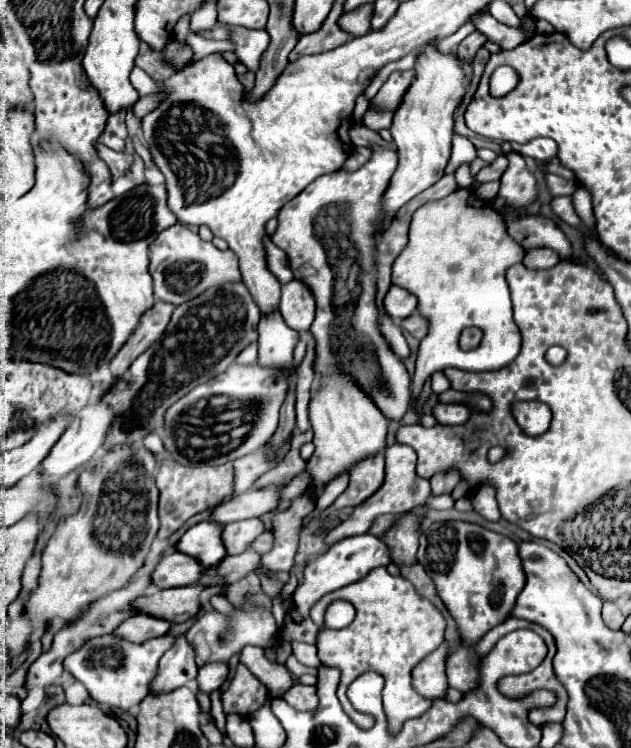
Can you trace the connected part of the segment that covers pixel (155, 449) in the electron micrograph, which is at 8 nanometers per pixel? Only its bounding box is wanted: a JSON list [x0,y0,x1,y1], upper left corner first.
[145,432,165,454]

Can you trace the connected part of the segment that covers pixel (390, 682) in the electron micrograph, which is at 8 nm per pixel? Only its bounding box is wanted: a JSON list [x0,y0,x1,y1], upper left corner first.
[311,567,445,732]

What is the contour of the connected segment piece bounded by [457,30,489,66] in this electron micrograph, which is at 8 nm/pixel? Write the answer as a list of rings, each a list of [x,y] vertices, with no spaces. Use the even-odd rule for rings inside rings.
[[[475,30],[475,32],[471,32],[471,34],[457,46],[457,54],[459,54],[461,60],[469,66],[471,60],[473,60],[473,56],[475,56],[475,52],[477,52],[487,40],[489,40],[489,38],[487,38],[485,34],[481,34],[479,30]]]

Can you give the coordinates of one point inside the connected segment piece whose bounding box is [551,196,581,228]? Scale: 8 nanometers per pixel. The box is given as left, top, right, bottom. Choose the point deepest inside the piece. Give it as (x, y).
(562, 206)

